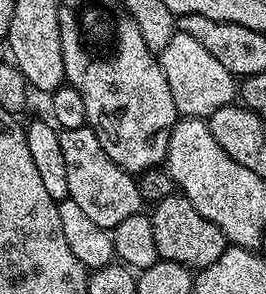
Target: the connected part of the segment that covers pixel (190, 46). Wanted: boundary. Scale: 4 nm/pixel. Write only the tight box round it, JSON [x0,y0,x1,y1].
[160,30,236,118]

